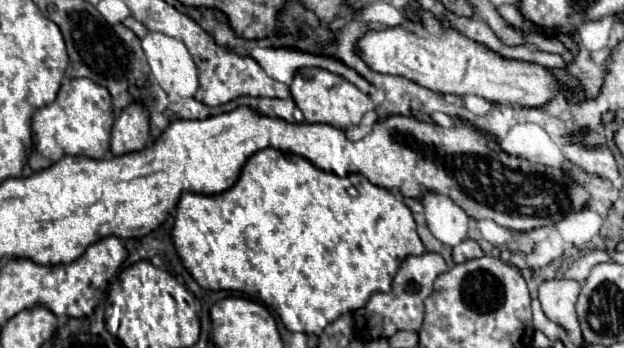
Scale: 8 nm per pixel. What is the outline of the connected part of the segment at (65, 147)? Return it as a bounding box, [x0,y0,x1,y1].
[29,79,115,171]

